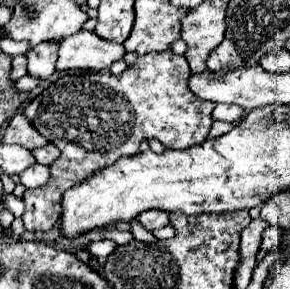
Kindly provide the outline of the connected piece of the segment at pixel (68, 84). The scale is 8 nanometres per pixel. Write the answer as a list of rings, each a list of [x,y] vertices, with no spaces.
[[[171,51],[147,53],[137,57],[135,65],[121,75],[109,71],[69,73],[35,97],[23,109],[23,115],[41,135],[55,135],[51,143],[61,149],[61,157],[51,165],[51,181],[47,185],[25,191],[25,229],[53,229],[61,219],[63,193],[79,185],[79,181],[87,181],[99,169],[113,165],[119,157],[139,153],[143,139],[157,139],[165,149],[189,149],[203,143],[213,123],[211,111],[215,105],[191,97],[187,77],[189,65],[183,55]]]

